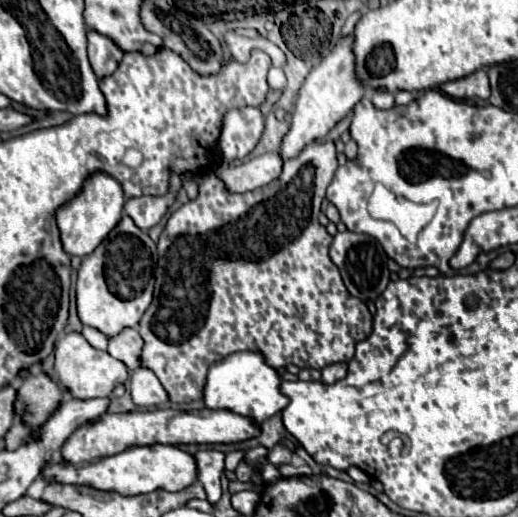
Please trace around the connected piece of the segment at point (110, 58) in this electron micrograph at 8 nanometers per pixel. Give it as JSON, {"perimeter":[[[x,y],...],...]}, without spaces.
{"perimeter":[[[93,30],[87,32],[87,40],[89,40],[87,52],[93,72],[97,74],[97,78],[111,76],[117,70],[123,52],[117,50],[117,46],[113,46],[113,42],[109,42],[109,38],[105,38],[103,34],[93,34]]]}

